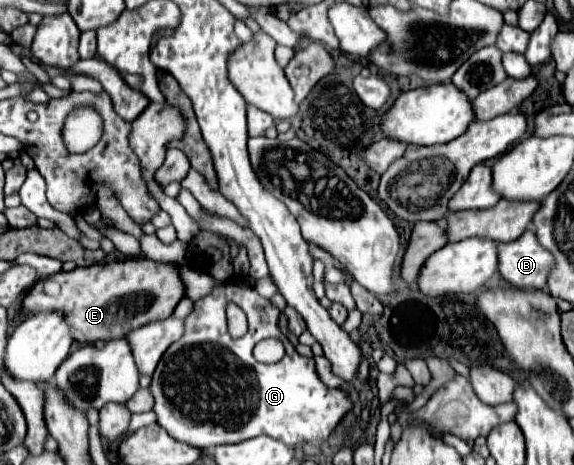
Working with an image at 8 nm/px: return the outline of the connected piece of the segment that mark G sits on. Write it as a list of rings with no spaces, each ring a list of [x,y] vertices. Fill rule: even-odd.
[[[229,279],[217,281],[209,295],[193,303],[193,311],[185,317],[183,337],[167,349],[155,369],[151,393],[155,397],[153,411],[157,413],[157,423],[173,439],[195,445],[197,449],[211,449],[225,443],[241,443],[259,435],[267,435],[289,447],[297,447],[303,441],[315,443],[327,439],[353,407],[349,393],[345,389],[329,389],[327,385],[323,385],[317,375],[315,361],[295,351],[291,341],[279,331],[277,321],[279,309],[269,299],[261,297],[253,287],[239,285]],[[229,303],[239,305],[249,319],[249,331],[239,339],[233,339],[227,331],[225,309]],[[267,337],[275,337],[285,345],[285,357],[271,365],[259,363],[253,357],[253,347]]]

